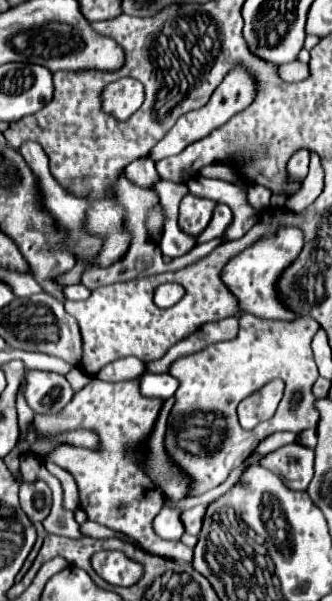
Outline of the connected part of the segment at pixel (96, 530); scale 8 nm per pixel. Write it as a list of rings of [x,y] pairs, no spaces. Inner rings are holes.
[[[88,520],[88,522],[84,522],[80,528],[82,528],[82,532],[84,532],[86,536],[92,536],[92,538],[118,538],[118,540],[124,540],[124,542],[128,542],[128,544],[132,544],[132,546],[136,546],[136,548],[142,550],[142,546],[140,546],[138,542],[134,542],[130,536],[126,536],[126,534],[122,534],[122,532],[114,532],[114,530],[106,528],[106,526],[98,524],[98,522]]]

